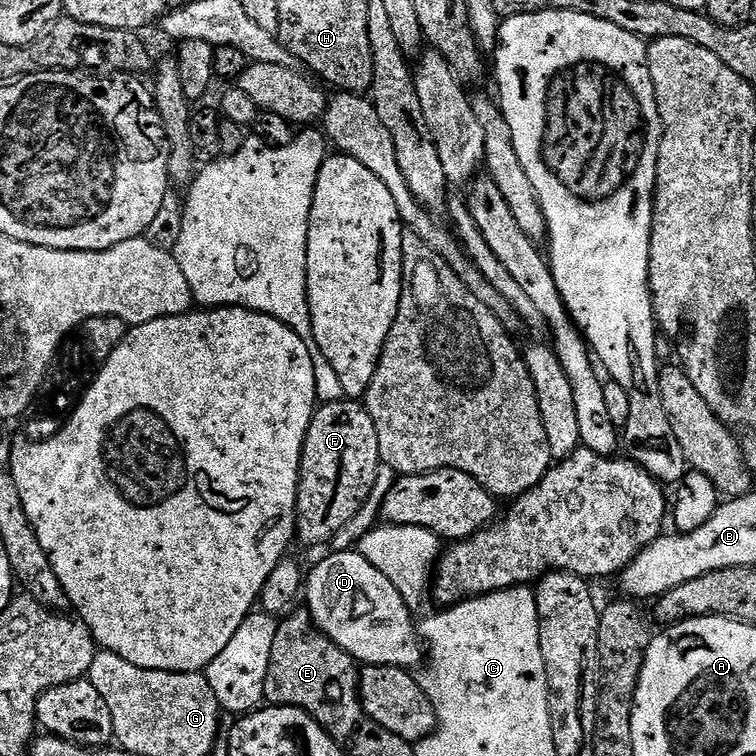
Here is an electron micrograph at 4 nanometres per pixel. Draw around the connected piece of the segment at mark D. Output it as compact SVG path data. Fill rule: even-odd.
M358 550L332 552L306 576L306 607L317 628L324 632L342 650L346 650L361 665L383 666L412 670L422 660L422 640L418 635L417 621L412 621L413 609L403 600L390 578L382 574Z

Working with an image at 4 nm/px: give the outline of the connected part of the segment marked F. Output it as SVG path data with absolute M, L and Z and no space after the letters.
M345 398L320 404L312 414L300 455L300 481L296 495L296 534L299 543L309 544L312 548L319 544L328 546L334 536L358 514L359 508L371 495L381 463L378 430L374 426L374 418L370 418L363 403Z

